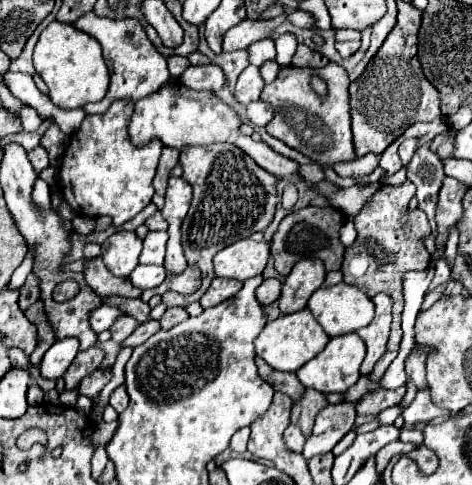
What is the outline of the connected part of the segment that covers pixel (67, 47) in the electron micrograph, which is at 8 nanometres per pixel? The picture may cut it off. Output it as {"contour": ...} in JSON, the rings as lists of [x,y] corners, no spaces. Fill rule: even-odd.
{"contour":[[[59,21],[49,23],[35,45],[33,65],[49,87],[49,99],[61,109],[75,109],[101,101],[107,93],[109,71],[101,57],[101,45],[95,37],[79,31],[73,25]]]}

